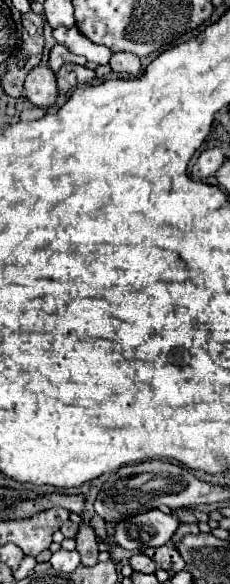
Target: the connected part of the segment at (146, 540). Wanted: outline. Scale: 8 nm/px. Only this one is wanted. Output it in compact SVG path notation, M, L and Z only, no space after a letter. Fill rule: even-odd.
M149 510L115 524L113 542L125 550L143 550L147 546L163 546L171 540L181 520L161 510Z

